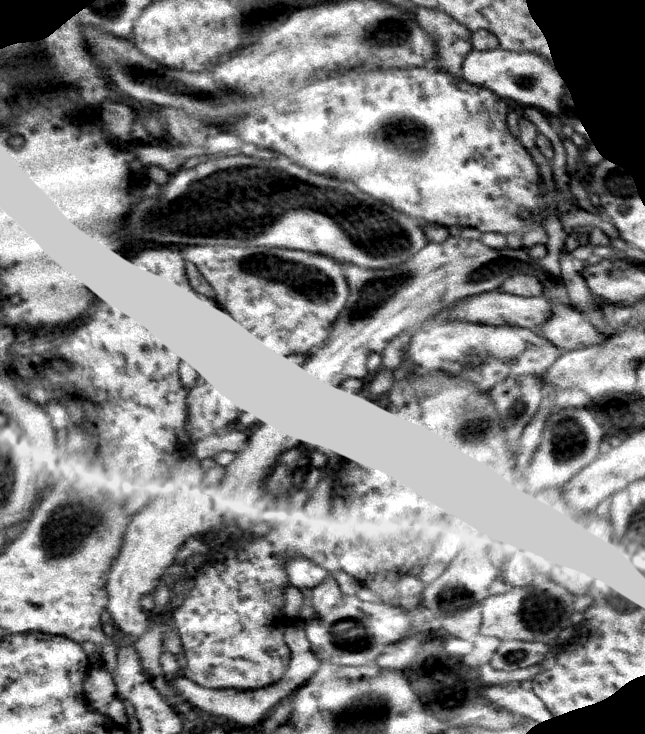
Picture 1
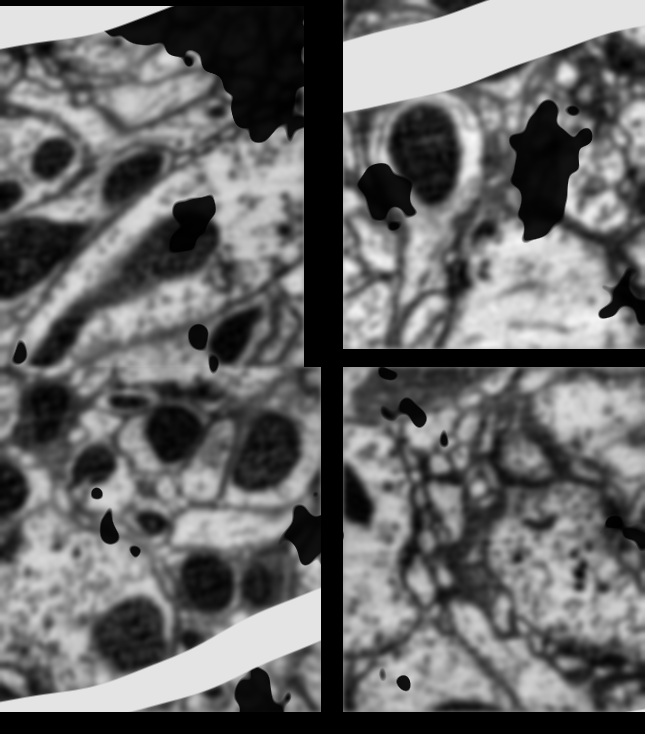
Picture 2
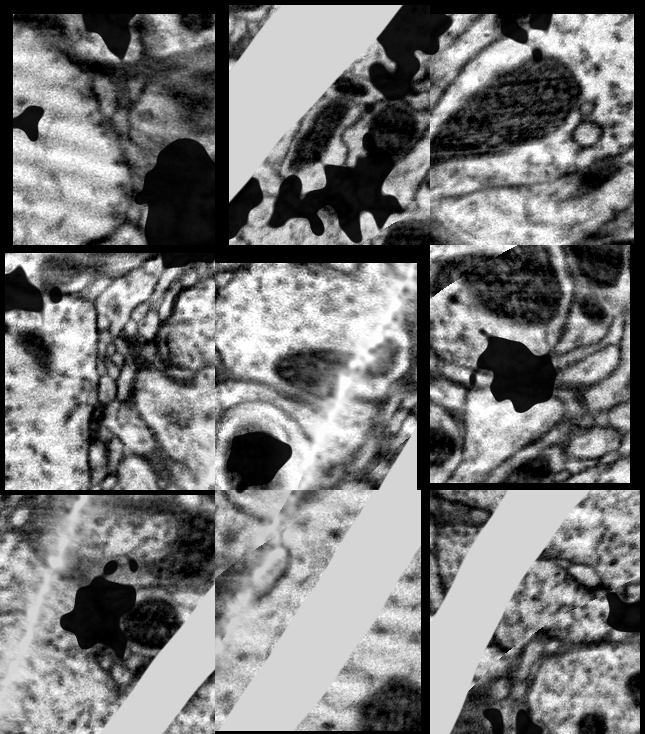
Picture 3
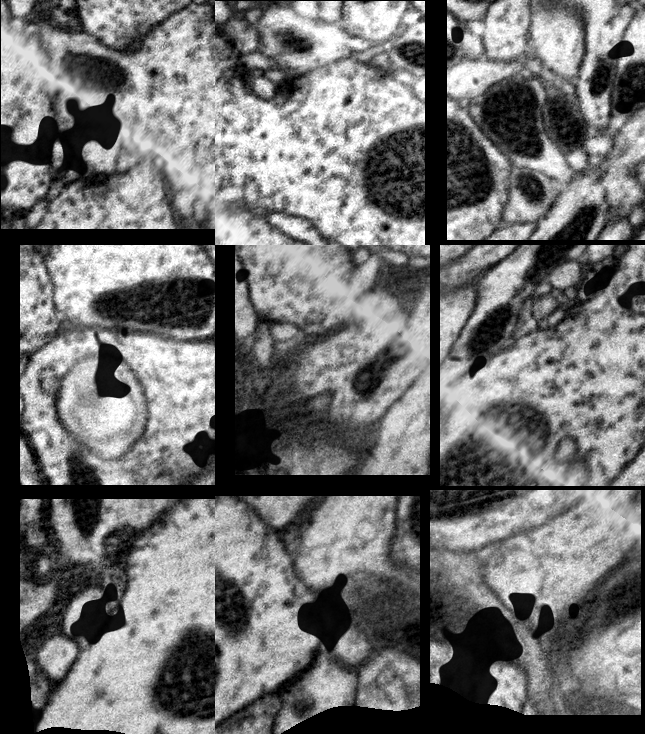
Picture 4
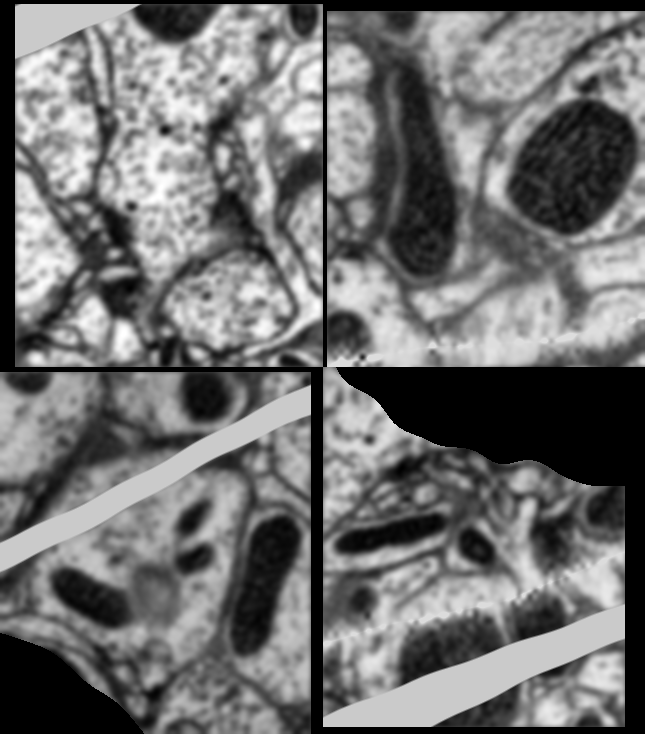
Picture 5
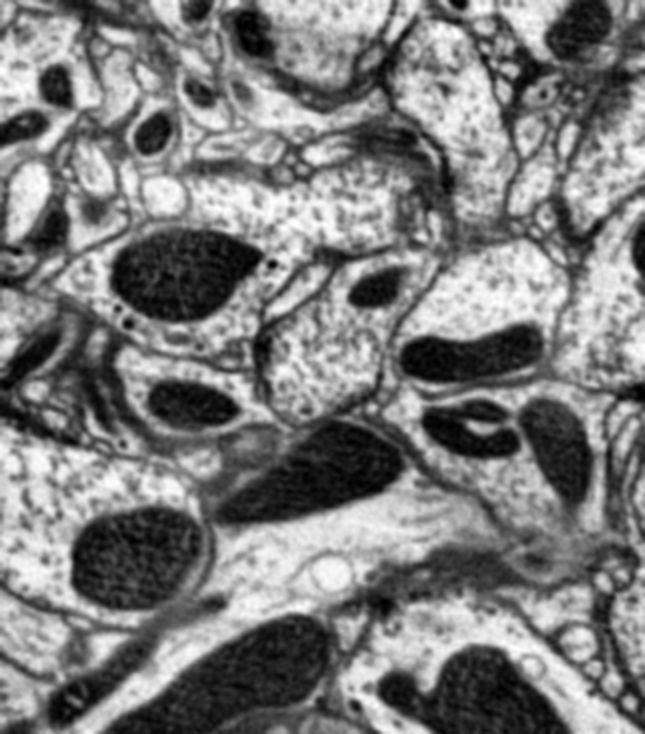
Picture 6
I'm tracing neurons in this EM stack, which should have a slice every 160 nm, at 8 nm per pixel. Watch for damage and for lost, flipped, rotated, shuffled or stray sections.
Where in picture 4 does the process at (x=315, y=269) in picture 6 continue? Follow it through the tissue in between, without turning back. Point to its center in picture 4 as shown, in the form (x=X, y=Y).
(x=301, y=229)

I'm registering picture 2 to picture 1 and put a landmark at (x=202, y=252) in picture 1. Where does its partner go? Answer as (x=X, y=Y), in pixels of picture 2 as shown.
(x=641, y=214)

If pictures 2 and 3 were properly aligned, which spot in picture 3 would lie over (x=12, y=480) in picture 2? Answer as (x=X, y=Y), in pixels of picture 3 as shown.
(x=158, y=614)

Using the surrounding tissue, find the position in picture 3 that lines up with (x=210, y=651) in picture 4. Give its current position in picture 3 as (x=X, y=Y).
(x=406, y=687)

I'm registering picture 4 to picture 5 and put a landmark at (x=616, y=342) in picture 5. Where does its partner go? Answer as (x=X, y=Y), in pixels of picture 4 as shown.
(x=369, y=343)

